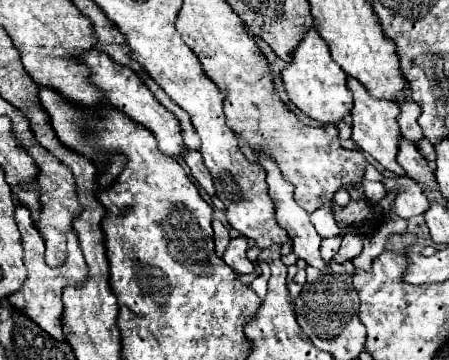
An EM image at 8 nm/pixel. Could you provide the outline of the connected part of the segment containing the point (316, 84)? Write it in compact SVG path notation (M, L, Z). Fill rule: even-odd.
M314 27L308 29L306 37L294 51L294 61L282 71L282 81L290 101L306 113L310 119L322 125L336 125L352 111L352 93L346 85L348 75L334 63L328 45Z

